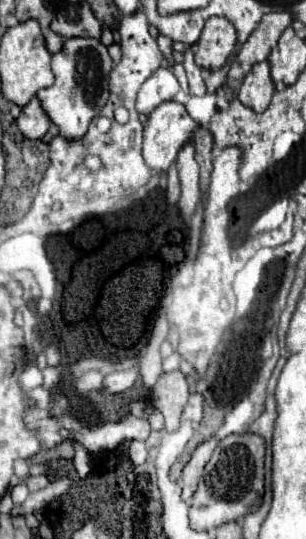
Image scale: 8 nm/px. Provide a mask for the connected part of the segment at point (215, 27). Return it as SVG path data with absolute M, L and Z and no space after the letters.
M210 17L194 45L196 65L202 69L220 69L236 49L236 27L226 17Z

